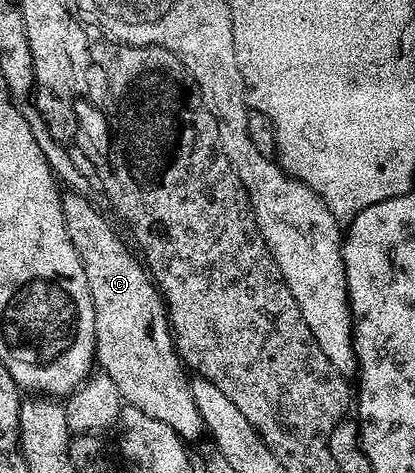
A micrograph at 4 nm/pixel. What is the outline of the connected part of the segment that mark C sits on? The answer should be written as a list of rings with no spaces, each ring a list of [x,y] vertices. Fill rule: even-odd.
[[[73,191],[63,192],[62,210],[68,239],[72,239],[72,247],[76,247],[84,263],[88,291],[94,300],[97,368],[120,387],[125,404],[160,419],[160,423],[168,423],[183,442],[191,443],[203,436],[204,426],[196,399],[192,399],[188,370],[174,347],[166,302],[135,250],[122,242],[109,219],[88,198]]]

